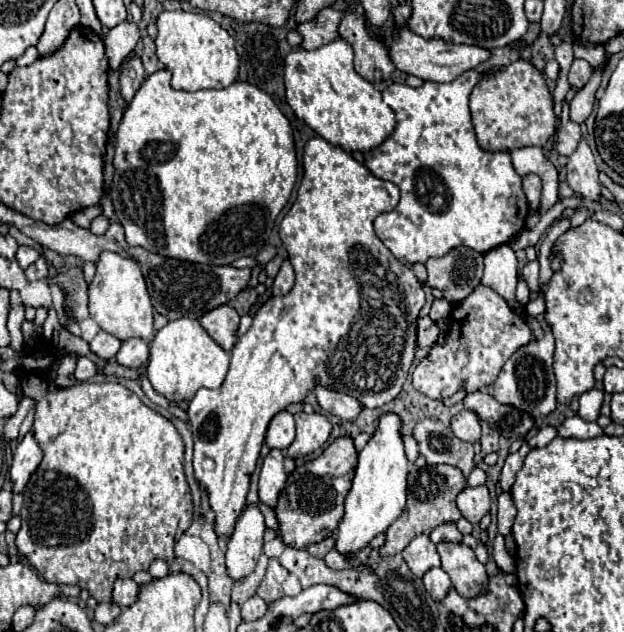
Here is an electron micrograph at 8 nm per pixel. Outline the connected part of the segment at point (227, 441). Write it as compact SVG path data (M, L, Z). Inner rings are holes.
M314 136L306 142L304 156L302 156L302 166L304 166L304 176L302 176L296 200L294 200L294 204L290 206L290 210L286 212L286 216L282 218L282 224L280 224L280 240L282 240L282 244L288 252L290 264L294 266L296 284L286 296L274 296L266 304L260 306L260 310L254 316L254 322L252 322L250 330L242 338L238 338L236 346L230 352L230 370L228 370L226 380L222 382L222 386L220 388L200 388L196 392L196 396L192 398L190 406L188 406L188 420L190 420L192 438L194 438L194 474L196 474L196 480L210 494L210 508L216 514L216 534L220 538L228 538L228 534L232 534L232 526L236 526L236 518L242 514L242 510L246 506L246 494L248 494L248 488L250 488L250 474L256 468L260 448L264 444L266 428L268 428L268 422L274 418L274 414L278 414L280 410L286 410L286 406L290 406L294 402L302 402L304 396L314 388L316 376L320 378L320 382L324 382L324 386L332 386L334 390L340 390L340 392L346 392L346 394L354 396L362 406L380 408L380 406L392 402L398 396L398 392L400 392L400 388L402 388L402 384L408 376L408 368L410 368L410 362L412 362L414 350L416 350L416 318L418 318L418 312L420 312L420 308L424 306L424 300L426 300L422 284L416 280L416 276L412 274L412 270L408 266L400 264L392 256L392 252L380 242L380 238L372 230L372 222L374 222L376 214L390 212L398 204L398 200L400 200L398 186L388 182L388 180L376 178L364 164L356 162L340 146L334 146L334 144L326 142L320 136Z

